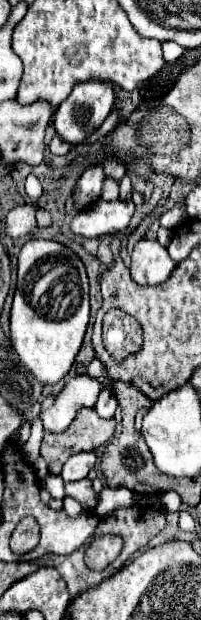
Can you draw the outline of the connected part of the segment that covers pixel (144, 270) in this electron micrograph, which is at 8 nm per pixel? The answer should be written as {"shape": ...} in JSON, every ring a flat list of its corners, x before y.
{"shape":[[141,238,131,252,131,278,143,286,155,286,169,280,177,264,157,240]]}

